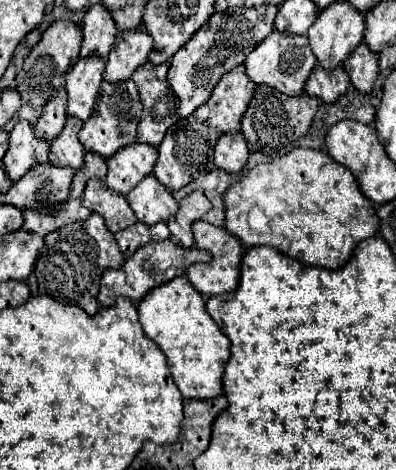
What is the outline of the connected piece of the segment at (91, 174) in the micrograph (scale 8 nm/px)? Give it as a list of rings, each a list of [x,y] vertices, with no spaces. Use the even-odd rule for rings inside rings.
[[[92,152],[86,154],[84,166],[82,166],[82,168],[76,172],[76,176],[74,176],[70,198],[80,198],[82,192],[84,192],[84,188],[86,188],[86,182],[88,182],[90,178],[100,178],[100,180],[104,180],[104,178],[106,178],[106,172],[108,172],[108,168],[106,168],[106,158],[94,156]]]

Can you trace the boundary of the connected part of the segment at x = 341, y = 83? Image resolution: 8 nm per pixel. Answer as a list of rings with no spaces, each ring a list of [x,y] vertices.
[[[316,66],[314,72],[310,74],[310,80],[306,82],[306,94],[320,98],[326,104],[332,104],[334,100],[346,94],[348,86],[350,86],[350,76],[342,66],[332,70]]]

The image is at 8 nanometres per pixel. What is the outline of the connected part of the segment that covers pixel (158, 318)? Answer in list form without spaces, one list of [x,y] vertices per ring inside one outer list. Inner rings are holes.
[[[186,276],[174,278],[162,284],[162,288],[148,292],[138,304],[138,314],[146,336],[166,354],[168,370],[184,398],[208,400],[222,394],[222,376],[230,360],[230,340],[210,318],[202,294]]]

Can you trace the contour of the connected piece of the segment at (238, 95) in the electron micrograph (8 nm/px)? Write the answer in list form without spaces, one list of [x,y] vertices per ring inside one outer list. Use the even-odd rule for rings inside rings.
[[[244,66],[234,68],[234,72],[228,72],[218,82],[218,88],[214,88],[214,96],[190,120],[178,120],[170,132],[166,132],[162,144],[158,146],[158,162],[154,166],[154,176],[164,184],[170,192],[176,192],[184,186],[188,186],[192,180],[208,174],[214,170],[214,146],[216,140],[222,134],[228,132],[240,132],[240,120],[254,96],[254,84],[244,76]]]

